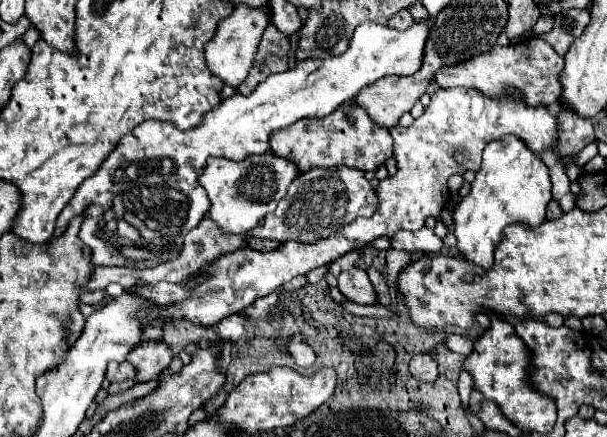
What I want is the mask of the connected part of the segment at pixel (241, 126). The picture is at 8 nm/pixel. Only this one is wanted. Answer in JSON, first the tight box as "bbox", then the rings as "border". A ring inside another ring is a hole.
{"bbox":[48,19,434,269],"border":[[[426,19],[414,21],[406,31],[396,31],[388,25],[362,23],[354,31],[350,47],[342,55],[328,59],[304,59],[298,61],[294,69],[270,75],[254,89],[252,95],[236,93],[234,97],[224,99],[218,109],[212,109],[204,117],[204,123],[198,129],[178,131],[174,125],[166,125],[162,121],[144,121],[132,133],[122,137],[116,149],[102,163],[102,169],[98,169],[90,181],[80,185],[70,205],[66,205],[58,215],[56,231],[48,243],[66,231],[72,217],[84,213],[78,237],[90,247],[92,265],[96,267],[136,267],[140,263],[140,269],[148,269],[152,267],[152,261],[158,261],[154,265],[160,265],[178,257],[184,235],[194,229],[210,209],[210,199],[198,183],[208,157],[216,155],[230,161],[244,161],[250,155],[266,153],[268,137],[274,129],[284,129],[304,117],[326,117],[336,111],[340,103],[350,101],[364,87],[386,75],[414,75],[422,67],[424,47],[432,25],[434,21]],[[128,165],[136,165],[138,169],[152,167],[152,171],[142,171],[136,179],[128,179],[124,173]],[[116,235],[130,239],[134,251],[146,253],[146,259],[124,257]]]}

